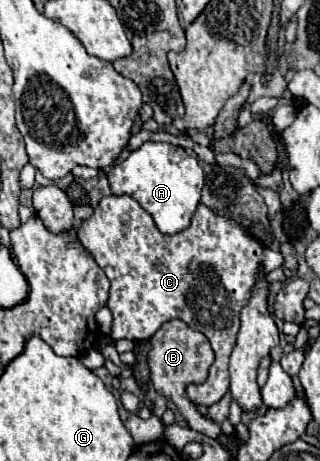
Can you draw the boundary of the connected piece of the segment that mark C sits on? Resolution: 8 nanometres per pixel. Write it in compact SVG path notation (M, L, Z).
M107 196L101 198L93 216L83 220L79 226L79 240L87 248L87 252L95 258L99 268L111 280L109 292L109 310L113 312L113 332L111 338L117 342L121 338L127 340L149 340L165 322L183 320L193 330L207 336L213 346L215 362L209 370L209 376L203 384L187 386L187 394L191 402L211 406L219 402L229 390L229 354L235 344L239 332L239 312L247 304L249 290L255 284L259 266L263 264L265 272L271 272L283 264L281 252L263 248L243 226L213 214L207 206L199 206L193 214L189 228L177 234L161 234L153 222L153 218L131 198L131 196Z

